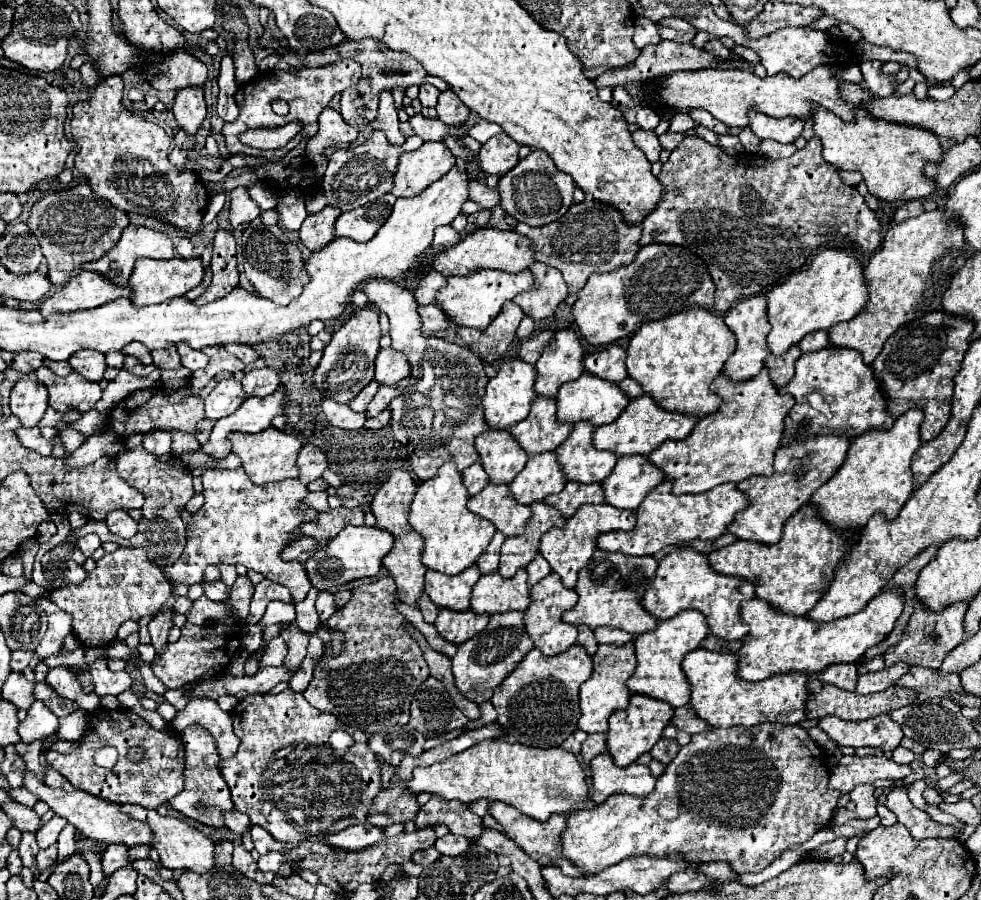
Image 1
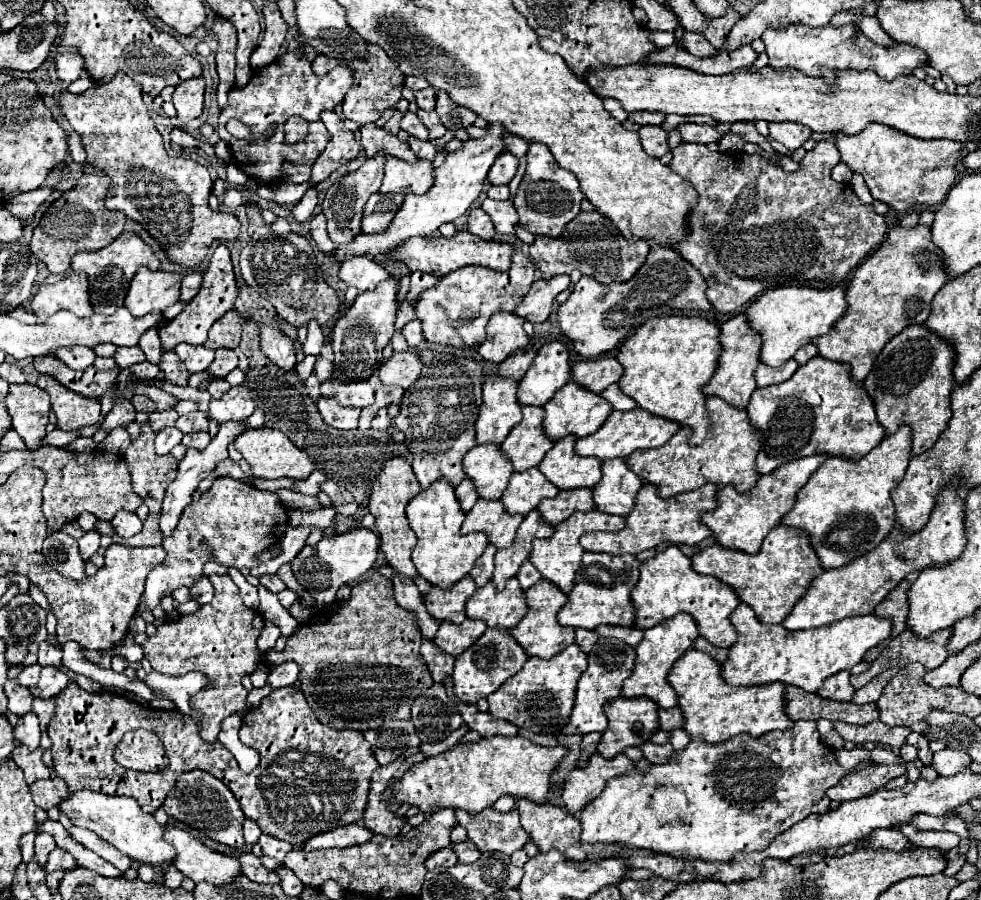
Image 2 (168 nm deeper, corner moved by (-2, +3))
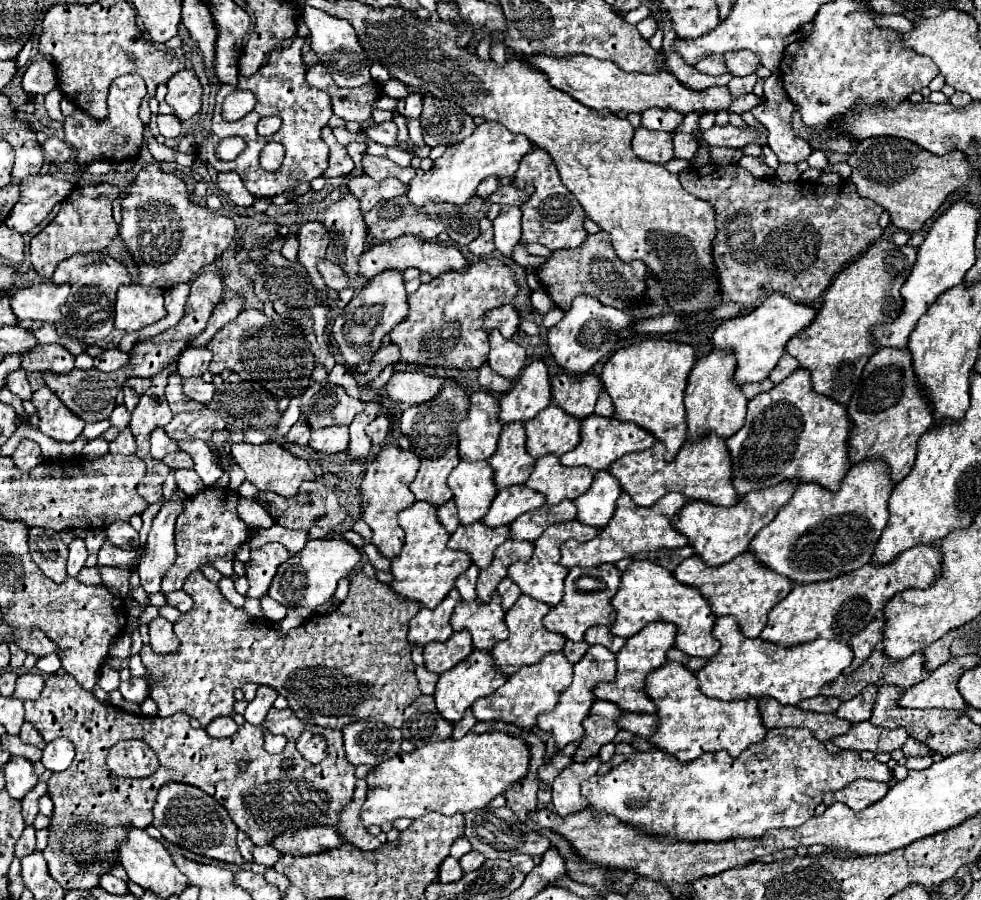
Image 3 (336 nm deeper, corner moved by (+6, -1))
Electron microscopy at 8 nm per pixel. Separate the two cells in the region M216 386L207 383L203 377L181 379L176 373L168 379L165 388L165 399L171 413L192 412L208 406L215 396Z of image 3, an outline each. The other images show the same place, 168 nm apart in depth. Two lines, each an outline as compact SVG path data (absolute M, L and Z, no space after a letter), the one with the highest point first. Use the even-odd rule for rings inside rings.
M176 373L168 379L168 384L165 388L165 399L170 406L171 413L177 414L202 409L203 404L197 403L184 395L182 392L182 381L183 379Z
M203 377L184 379L182 392L189 399L208 406L208 403L211 403L215 396L216 386L211 382L204 381Z

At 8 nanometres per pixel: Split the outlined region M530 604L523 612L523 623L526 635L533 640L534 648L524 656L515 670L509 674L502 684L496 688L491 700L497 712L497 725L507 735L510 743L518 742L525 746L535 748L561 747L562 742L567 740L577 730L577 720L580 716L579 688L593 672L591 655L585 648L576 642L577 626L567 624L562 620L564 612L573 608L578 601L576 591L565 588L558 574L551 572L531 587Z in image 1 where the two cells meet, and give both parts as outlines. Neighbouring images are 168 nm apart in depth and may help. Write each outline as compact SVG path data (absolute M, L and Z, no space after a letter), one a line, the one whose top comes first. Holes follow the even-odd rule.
M551 572L540 580L538 584L531 587L530 604L523 612L523 623L526 635L533 640L534 646L544 656L556 656L566 652L577 640L577 626L567 624L562 620L564 612L573 608L578 601L576 591L565 588L558 574Z
M578 643L556 656L544 656L536 647L532 648L489 701L496 709L496 723L506 733L507 741L543 749L561 747L577 730L581 714L579 688L592 672L591 655Z

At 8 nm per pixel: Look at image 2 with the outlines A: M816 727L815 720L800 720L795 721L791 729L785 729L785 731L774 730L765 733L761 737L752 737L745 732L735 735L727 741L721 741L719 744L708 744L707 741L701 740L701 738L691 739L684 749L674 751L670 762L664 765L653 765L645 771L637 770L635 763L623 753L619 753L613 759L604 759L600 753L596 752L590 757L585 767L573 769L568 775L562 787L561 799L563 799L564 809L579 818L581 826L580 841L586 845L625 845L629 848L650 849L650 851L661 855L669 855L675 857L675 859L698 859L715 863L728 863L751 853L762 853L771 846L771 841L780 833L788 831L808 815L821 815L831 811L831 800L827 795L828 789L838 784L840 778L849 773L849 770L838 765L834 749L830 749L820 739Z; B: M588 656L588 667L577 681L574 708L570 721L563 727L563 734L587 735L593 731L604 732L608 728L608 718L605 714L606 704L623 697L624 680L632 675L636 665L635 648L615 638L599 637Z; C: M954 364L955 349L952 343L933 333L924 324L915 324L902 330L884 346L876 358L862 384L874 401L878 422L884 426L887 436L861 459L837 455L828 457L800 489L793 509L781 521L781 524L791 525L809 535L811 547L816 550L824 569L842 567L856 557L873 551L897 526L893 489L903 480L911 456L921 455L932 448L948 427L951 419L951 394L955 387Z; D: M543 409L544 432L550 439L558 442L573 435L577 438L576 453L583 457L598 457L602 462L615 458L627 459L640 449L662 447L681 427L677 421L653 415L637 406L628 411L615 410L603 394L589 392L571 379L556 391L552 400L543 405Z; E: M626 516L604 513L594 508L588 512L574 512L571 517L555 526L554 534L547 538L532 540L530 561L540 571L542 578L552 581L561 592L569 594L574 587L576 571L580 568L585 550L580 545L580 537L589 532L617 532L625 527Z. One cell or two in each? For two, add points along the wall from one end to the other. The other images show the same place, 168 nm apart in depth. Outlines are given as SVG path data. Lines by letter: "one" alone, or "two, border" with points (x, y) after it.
A: two, border (636, 770), (634, 769), (612, 777), (599, 794), (590, 800), (577, 815)
B: one
C: two, border (887, 435), (893, 433), (902, 424), (907, 424), (911, 429), (912, 454)
D: two, border (614, 409), (596, 430), (577, 438)
E: one

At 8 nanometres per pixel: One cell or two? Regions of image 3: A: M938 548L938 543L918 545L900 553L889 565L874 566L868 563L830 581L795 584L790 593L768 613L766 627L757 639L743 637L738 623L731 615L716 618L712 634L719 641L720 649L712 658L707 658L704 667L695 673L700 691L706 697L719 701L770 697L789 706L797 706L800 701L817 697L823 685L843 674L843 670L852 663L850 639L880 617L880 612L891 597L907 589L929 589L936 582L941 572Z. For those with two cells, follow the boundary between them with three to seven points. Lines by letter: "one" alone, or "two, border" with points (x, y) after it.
A: two, border (759, 638), (788, 646), (801, 644), (819, 637), (841, 640), (848, 644)

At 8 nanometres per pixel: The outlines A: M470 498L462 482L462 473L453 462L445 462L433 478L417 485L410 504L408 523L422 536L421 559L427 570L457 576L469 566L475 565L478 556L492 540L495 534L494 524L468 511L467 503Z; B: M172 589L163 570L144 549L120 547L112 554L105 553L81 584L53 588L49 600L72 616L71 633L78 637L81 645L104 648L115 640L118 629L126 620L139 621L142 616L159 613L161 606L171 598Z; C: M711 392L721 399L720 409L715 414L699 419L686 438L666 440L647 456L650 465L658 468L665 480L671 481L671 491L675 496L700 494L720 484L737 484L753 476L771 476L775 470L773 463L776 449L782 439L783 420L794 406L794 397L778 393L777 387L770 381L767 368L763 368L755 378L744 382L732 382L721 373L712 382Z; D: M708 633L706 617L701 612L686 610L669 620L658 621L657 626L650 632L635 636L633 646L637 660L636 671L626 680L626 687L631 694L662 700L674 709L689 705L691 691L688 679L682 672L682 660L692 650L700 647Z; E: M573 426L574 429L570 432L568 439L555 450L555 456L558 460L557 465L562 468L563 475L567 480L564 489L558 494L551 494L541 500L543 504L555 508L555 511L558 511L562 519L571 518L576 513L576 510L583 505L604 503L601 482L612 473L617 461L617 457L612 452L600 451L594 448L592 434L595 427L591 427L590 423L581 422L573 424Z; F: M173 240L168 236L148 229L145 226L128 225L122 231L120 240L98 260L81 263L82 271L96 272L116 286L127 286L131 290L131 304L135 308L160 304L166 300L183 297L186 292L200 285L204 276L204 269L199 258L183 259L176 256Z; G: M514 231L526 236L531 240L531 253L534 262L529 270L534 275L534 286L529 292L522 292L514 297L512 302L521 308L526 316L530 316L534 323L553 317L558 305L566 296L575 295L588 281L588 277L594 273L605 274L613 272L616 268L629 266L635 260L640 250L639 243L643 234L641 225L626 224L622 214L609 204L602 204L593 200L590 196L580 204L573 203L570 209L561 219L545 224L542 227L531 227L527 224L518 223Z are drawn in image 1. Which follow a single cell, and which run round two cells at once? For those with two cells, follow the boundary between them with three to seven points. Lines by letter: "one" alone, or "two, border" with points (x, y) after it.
A: one
B: one
C: one
D: one
E: two, border (567, 481), (584, 483), (600, 483)
F: two, border (176, 256), (169, 259), (139, 258), (134, 263), (133, 270), (128, 279), (129, 284)
G: two, border (534, 261), (542, 261), (554, 267), (560, 273), (569, 294)

